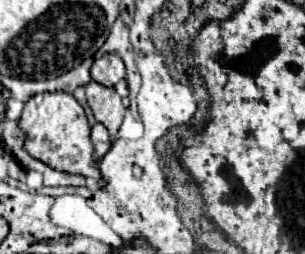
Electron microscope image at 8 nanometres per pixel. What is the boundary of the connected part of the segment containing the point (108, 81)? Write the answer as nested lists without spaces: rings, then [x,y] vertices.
[[[106,53],[94,61],[94,65],[90,67],[90,75],[92,75],[92,81],[106,87],[114,87],[120,79],[126,77],[126,69],[120,57]]]

